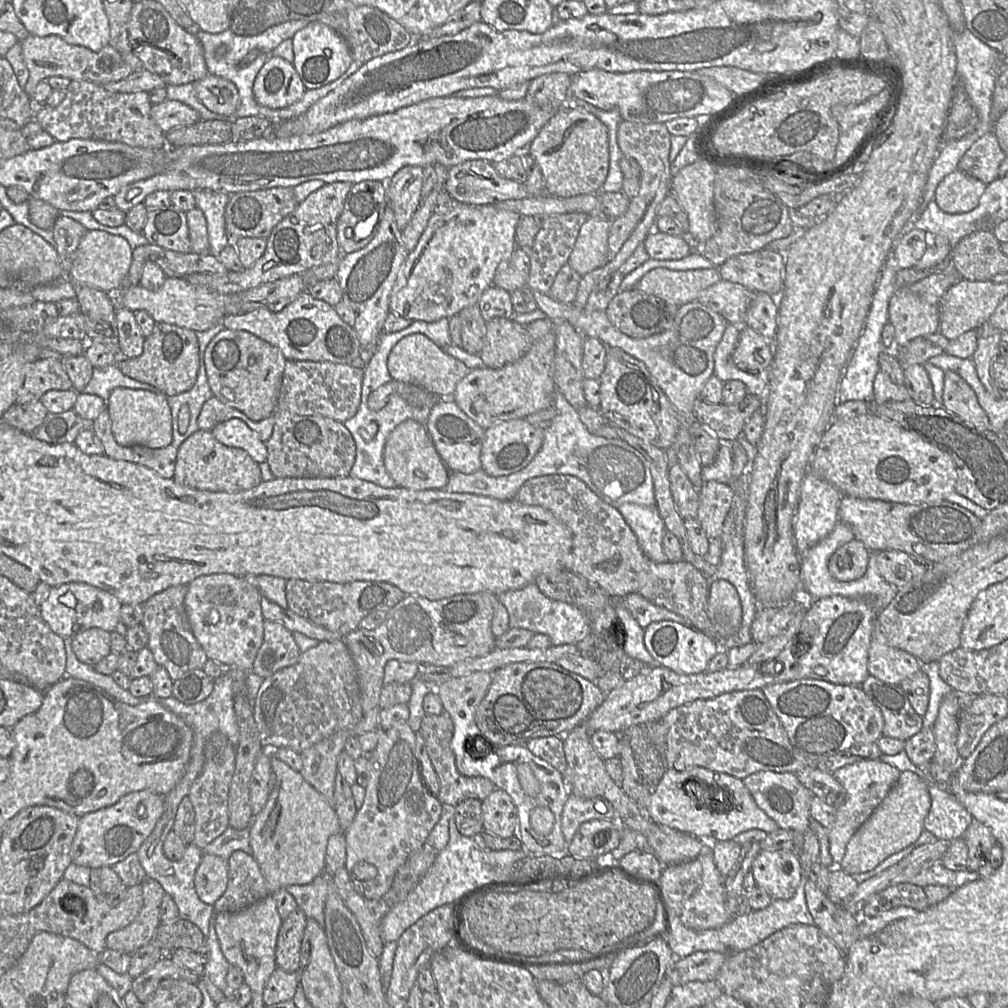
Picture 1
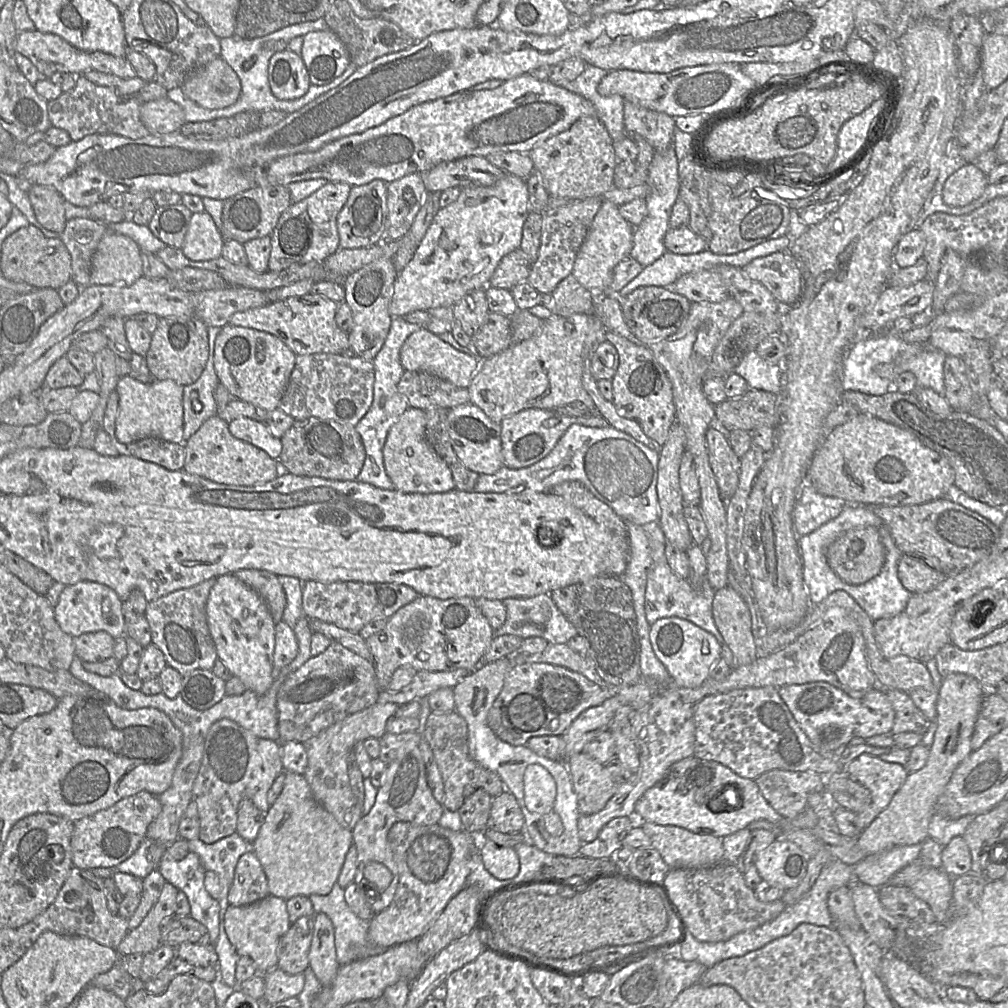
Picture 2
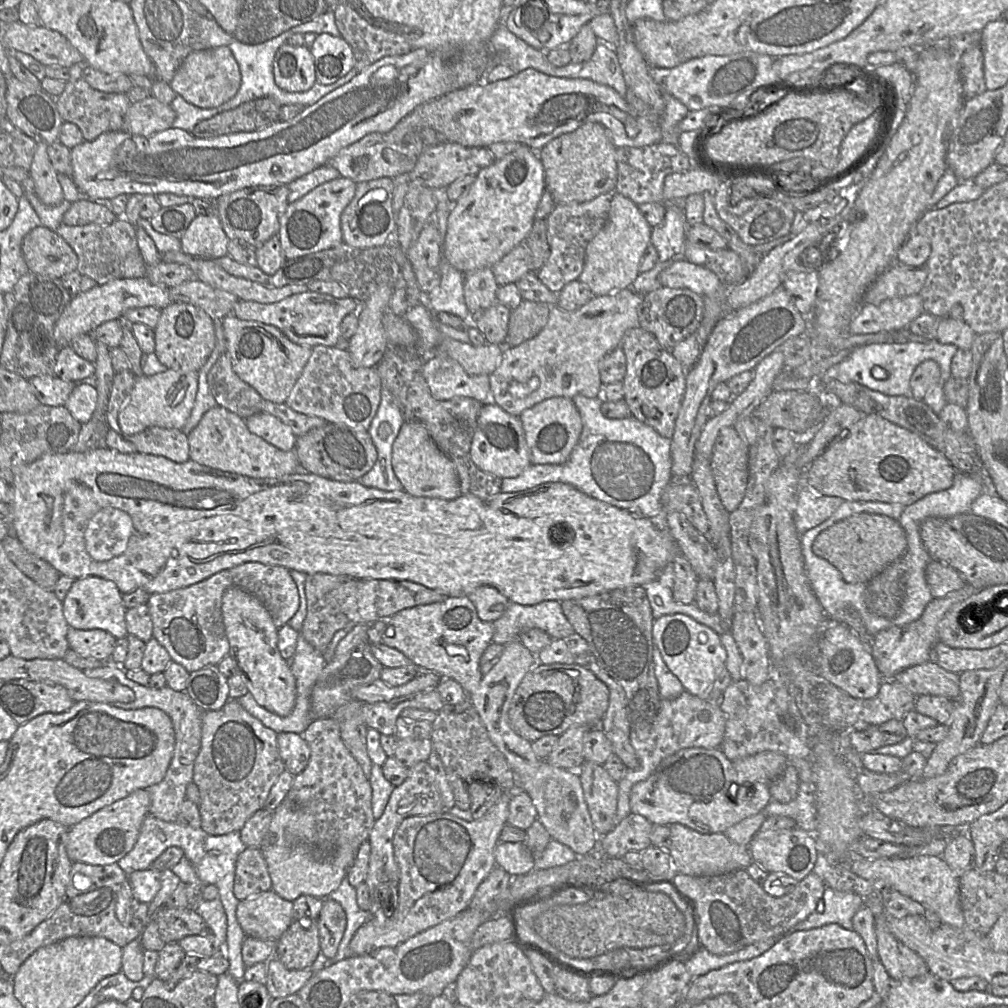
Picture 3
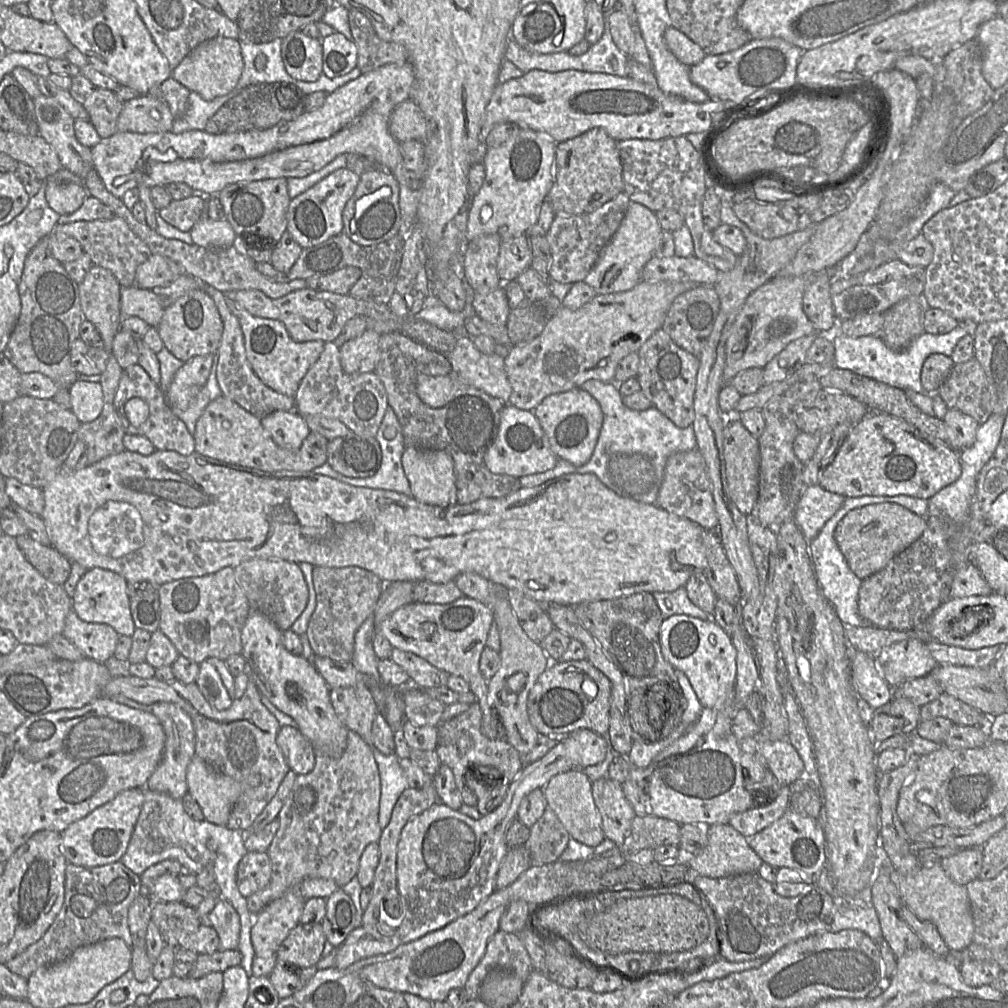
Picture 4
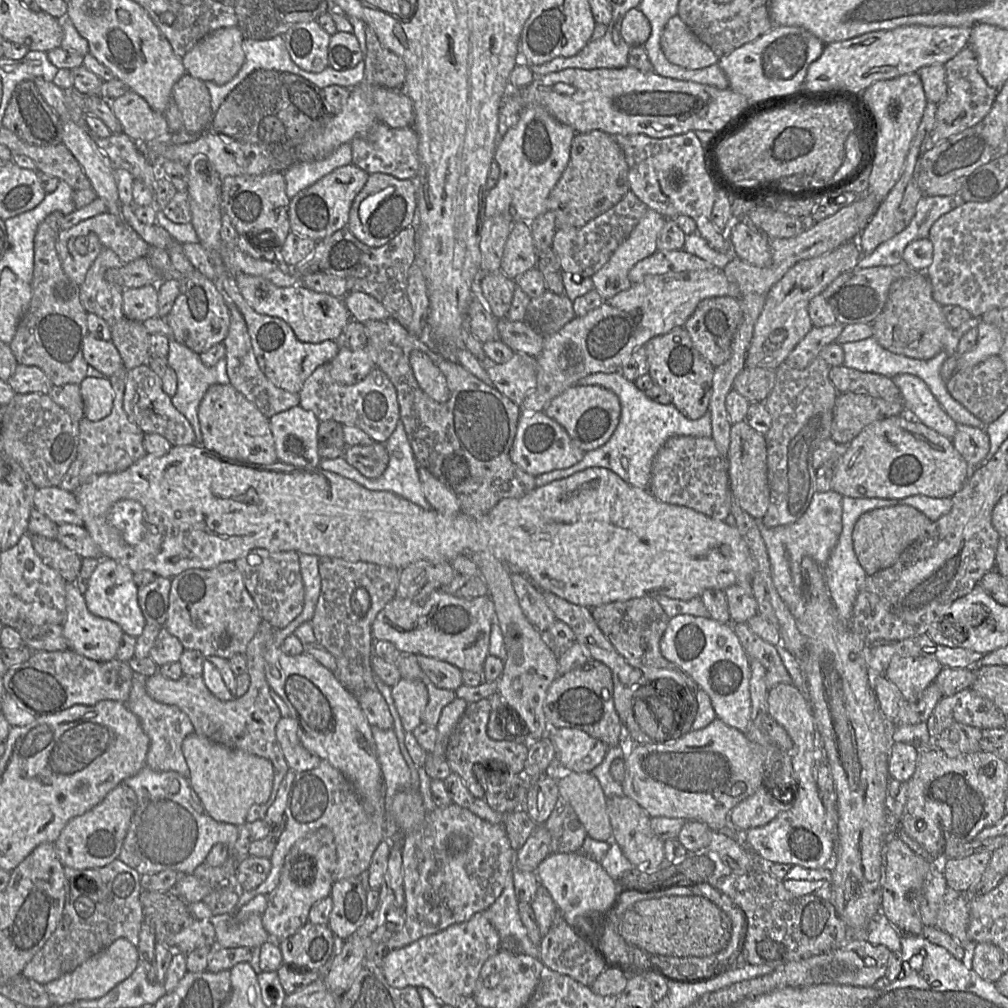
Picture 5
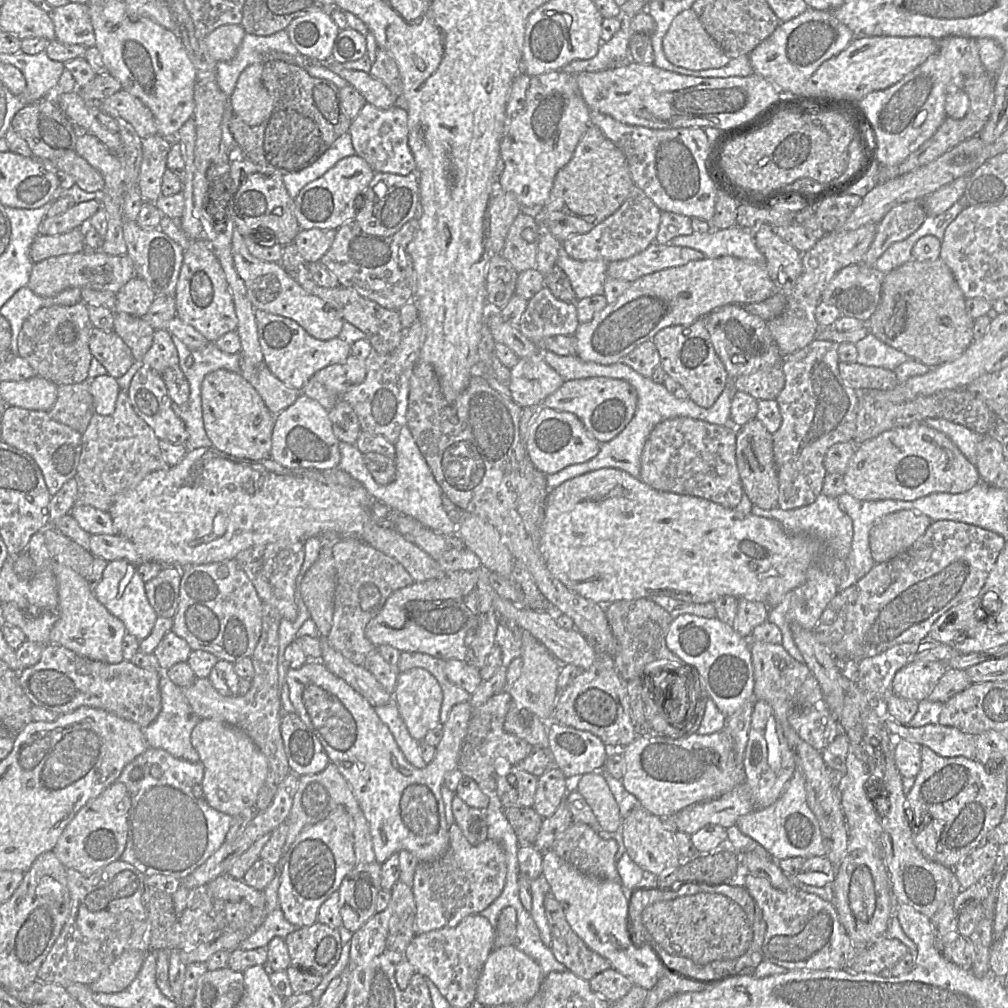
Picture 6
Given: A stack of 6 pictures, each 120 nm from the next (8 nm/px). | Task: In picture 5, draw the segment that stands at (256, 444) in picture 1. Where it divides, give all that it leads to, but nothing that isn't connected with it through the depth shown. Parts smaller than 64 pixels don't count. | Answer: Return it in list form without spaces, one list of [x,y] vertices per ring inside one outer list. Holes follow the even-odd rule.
[[[297,406],[270,419],[278,460],[301,468],[320,468],[318,428],[314,413]]]

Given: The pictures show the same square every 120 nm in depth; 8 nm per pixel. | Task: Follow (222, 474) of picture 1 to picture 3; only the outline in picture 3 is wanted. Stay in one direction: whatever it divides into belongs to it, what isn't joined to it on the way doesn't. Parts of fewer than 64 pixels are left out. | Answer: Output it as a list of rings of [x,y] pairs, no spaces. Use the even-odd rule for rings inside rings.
[[[216,406],[210,409],[197,427],[188,435],[189,456],[194,462],[224,472],[235,473],[251,479],[276,479],[298,473],[300,463],[295,450],[281,451],[249,431],[245,419]]]

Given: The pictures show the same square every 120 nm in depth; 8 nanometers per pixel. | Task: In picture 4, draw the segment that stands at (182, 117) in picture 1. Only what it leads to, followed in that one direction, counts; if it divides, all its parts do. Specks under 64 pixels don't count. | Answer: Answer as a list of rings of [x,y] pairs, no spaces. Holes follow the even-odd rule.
[[[140,95],[123,102],[117,131],[158,133],[172,130],[174,116],[168,104],[150,95]]]

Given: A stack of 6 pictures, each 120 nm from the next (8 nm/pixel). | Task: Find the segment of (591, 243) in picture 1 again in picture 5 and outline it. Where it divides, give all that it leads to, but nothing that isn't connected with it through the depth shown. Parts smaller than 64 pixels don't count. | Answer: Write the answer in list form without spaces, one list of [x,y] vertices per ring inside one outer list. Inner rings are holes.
[[[648,208],[645,215],[635,226],[628,238],[615,250],[608,262],[592,276],[595,289],[603,300],[612,298],[616,294],[628,290],[632,286],[632,283],[628,278],[630,269],[637,262],[651,256],[658,250],[657,238],[665,221],[666,218],[663,215]]]

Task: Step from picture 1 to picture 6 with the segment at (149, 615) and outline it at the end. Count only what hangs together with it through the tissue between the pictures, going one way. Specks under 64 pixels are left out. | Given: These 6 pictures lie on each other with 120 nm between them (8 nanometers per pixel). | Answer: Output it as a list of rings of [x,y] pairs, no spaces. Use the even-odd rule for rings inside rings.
[[[236,558],[181,568],[179,602],[172,632],[183,638],[192,651],[209,652],[235,663],[251,657],[262,628],[262,600]]]

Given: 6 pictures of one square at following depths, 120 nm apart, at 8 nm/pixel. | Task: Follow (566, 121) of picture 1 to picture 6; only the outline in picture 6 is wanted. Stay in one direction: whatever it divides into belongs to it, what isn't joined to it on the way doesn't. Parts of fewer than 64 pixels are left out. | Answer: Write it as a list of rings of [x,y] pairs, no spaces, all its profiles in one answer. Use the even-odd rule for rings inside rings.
[[[589,125],[571,160],[555,177],[550,196],[543,206],[542,220],[560,242],[571,236],[586,234],[623,204],[633,185],[622,151],[597,127]]]

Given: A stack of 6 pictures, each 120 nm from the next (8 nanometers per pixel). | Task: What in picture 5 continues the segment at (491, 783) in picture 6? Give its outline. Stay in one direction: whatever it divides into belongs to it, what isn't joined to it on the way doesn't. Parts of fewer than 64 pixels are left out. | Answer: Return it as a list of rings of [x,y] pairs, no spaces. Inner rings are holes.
[[[485,698],[477,702],[468,703],[465,712],[463,713],[462,717],[460,718],[460,720],[454,727],[452,733],[450,734],[445,752],[445,760],[449,764],[450,769],[452,770],[453,773],[456,773],[458,776],[461,777],[467,789],[476,799],[484,798],[484,792],[485,792],[484,788],[481,786],[481,784],[479,783],[474,774],[474,766],[476,764],[481,764],[482,765],[481,767],[487,767],[489,775],[490,770],[492,768],[495,768],[496,770],[501,772],[503,771],[502,769],[503,767],[505,771],[509,773],[509,775],[523,774],[529,750],[529,744],[518,743],[516,741],[513,741],[513,739],[496,741],[489,738],[489,736],[487,735],[487,724],[489,721],[491,709],[492,705],[490,698]]]

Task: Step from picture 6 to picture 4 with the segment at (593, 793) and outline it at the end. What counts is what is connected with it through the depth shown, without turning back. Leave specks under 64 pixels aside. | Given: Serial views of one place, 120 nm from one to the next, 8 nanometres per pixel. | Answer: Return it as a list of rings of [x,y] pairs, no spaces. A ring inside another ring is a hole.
[[[574,768],[553,776],[542,790],[547,808],[553,810],[572,839],[593,848],[605,839],[601,816],[592,795],[592,781],[582,769]]]

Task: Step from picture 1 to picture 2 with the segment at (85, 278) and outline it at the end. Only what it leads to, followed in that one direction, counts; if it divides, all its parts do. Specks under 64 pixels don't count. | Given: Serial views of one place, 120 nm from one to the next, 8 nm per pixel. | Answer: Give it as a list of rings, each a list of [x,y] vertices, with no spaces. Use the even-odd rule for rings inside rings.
[[[105,234],[92,256],[89,285],[131,285],[142,276],[137,243],[122,234]]]

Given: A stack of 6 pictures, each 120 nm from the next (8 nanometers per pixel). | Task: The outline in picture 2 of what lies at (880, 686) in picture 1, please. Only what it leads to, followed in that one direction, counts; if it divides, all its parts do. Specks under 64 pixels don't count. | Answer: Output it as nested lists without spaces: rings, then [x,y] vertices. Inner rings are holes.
[[[882,688],[895,712],[895,720],[891,729],[892,735],[905,732],[916,732],[923,735],[930,721],[916,707],[908,693],[897,689]]]

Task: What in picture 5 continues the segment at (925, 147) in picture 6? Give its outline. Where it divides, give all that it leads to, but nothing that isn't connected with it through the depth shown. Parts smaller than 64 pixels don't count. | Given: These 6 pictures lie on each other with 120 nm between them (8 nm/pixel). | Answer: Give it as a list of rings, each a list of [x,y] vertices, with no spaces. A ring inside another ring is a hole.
[[[970,45],[963,48],[944,65],[947,95],[938,104],[931,146],[979,123],[991,110],[997,90],[990,87],[978,69],[977,55]]]

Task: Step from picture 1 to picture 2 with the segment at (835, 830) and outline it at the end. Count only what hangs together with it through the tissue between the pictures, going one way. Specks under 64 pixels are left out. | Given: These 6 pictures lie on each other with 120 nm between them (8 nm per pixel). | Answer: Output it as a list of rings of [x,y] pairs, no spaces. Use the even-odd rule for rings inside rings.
[[[869,754],[853,759],[845,766],[845,772],[871,795],[870,804],[856,813],[858,831],[865,829],[889,805],[909,774],[903,765],[885,762]]]

